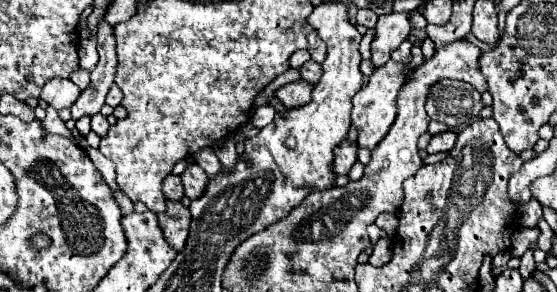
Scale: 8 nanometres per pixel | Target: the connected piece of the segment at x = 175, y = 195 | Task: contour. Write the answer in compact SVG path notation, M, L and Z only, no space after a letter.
M166 176L164 182L162 182L162 192L168 200L180 200L184 196L184 188L180 184L180 178L178 176Z

